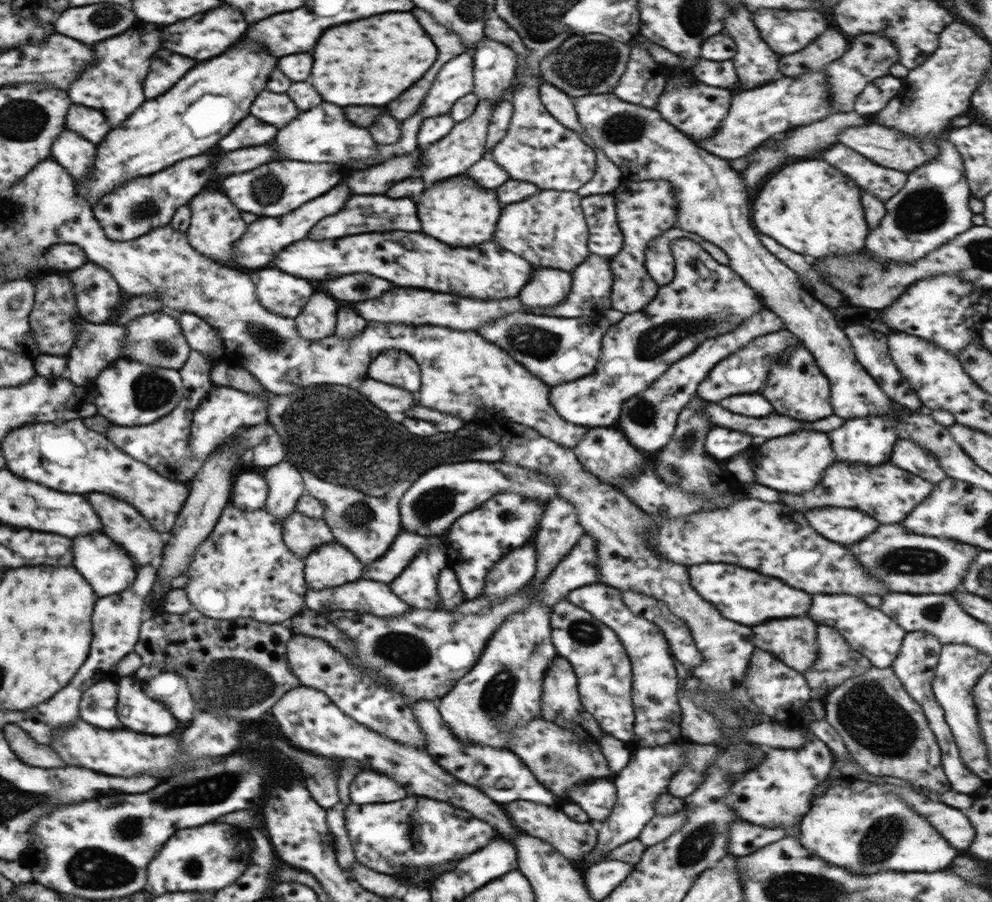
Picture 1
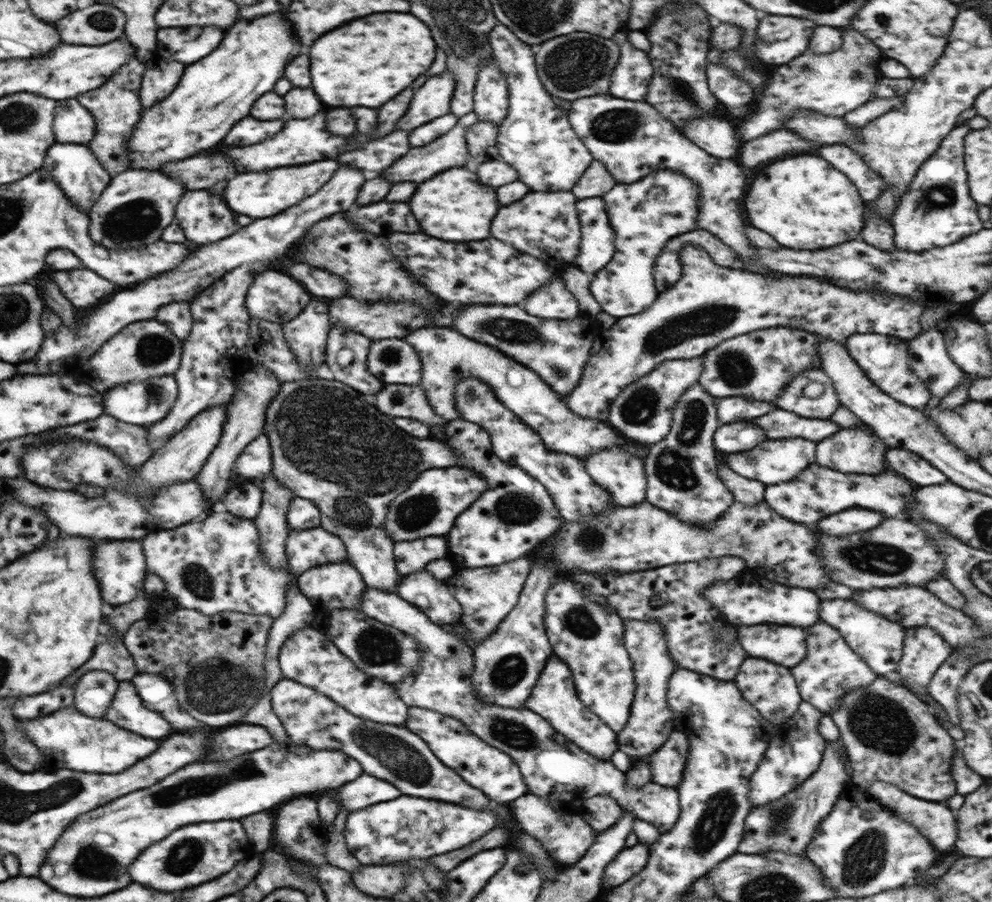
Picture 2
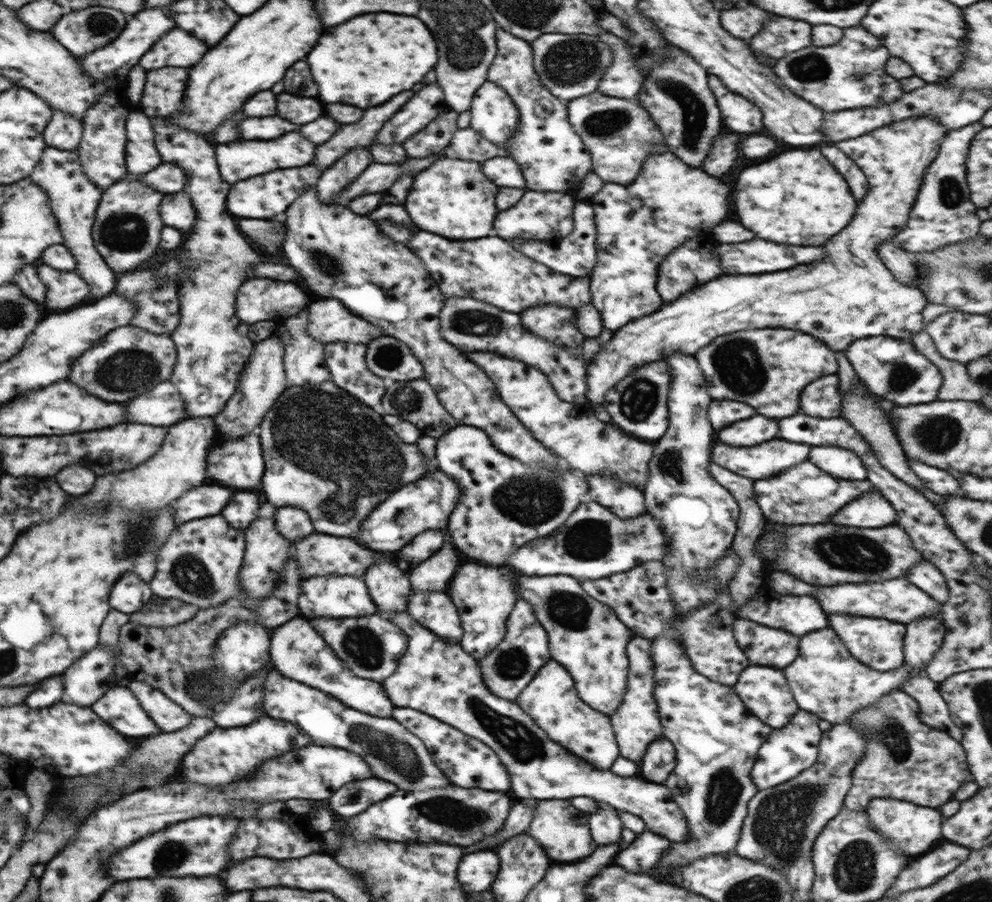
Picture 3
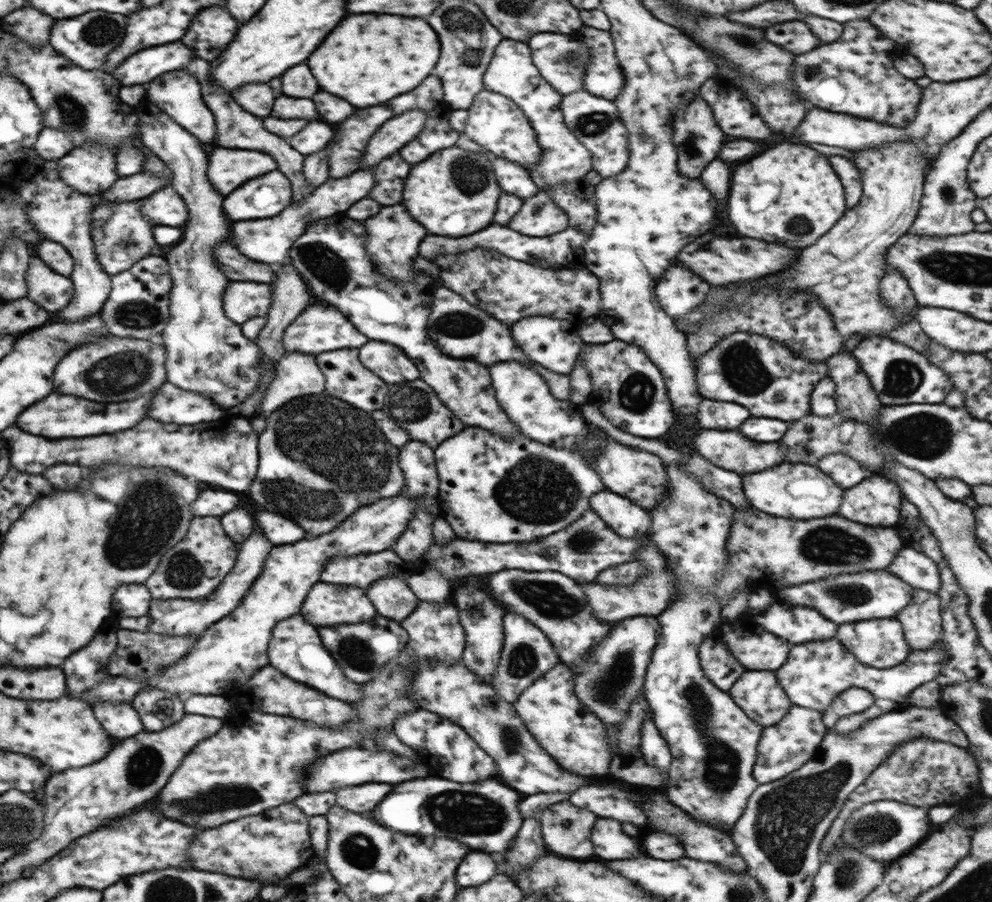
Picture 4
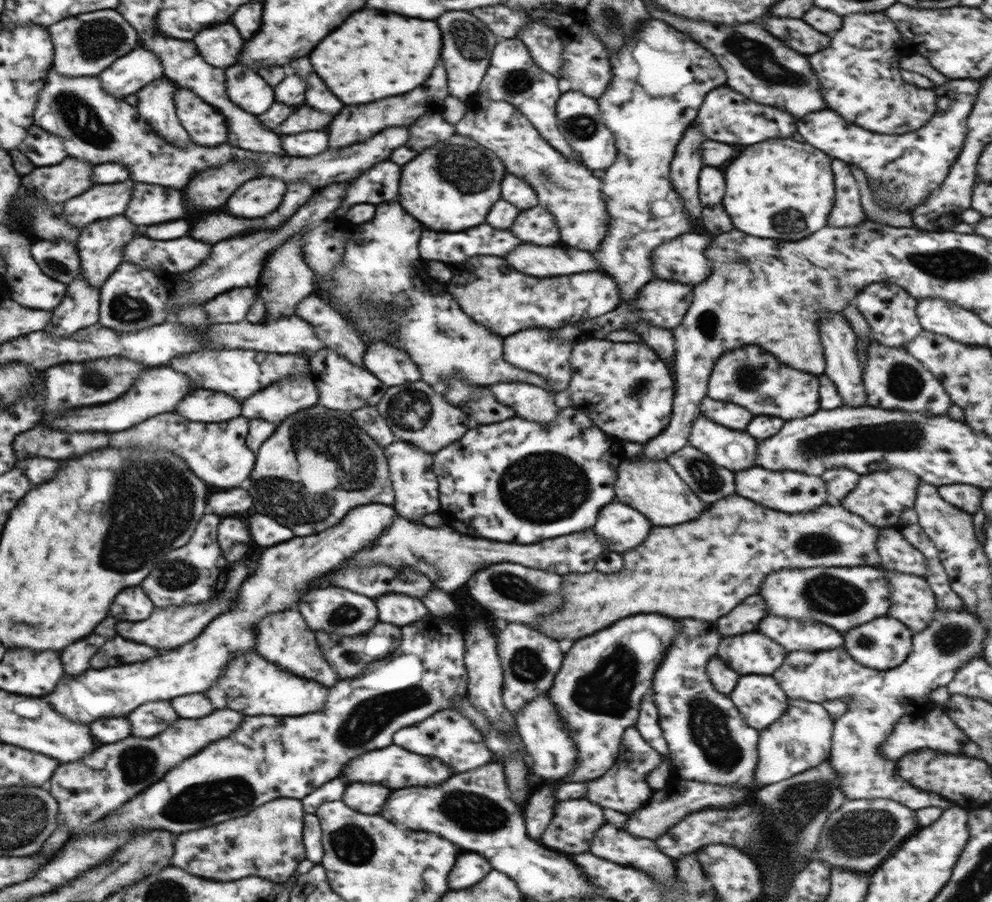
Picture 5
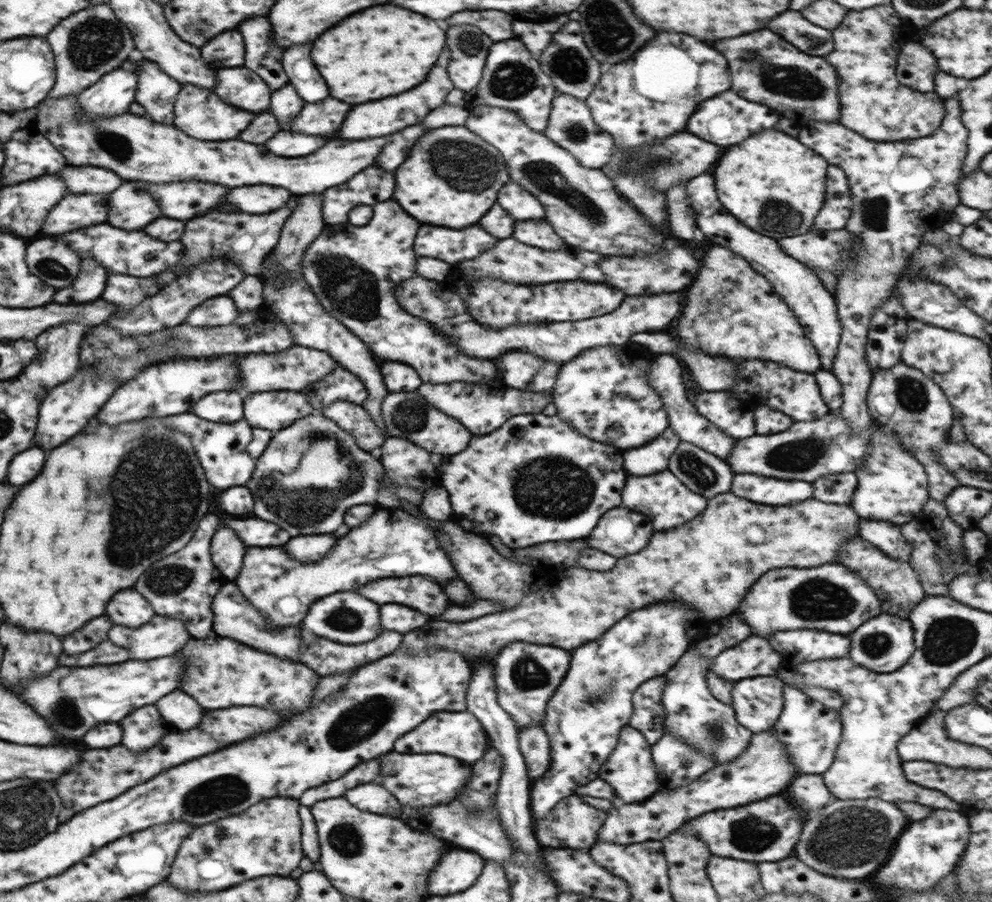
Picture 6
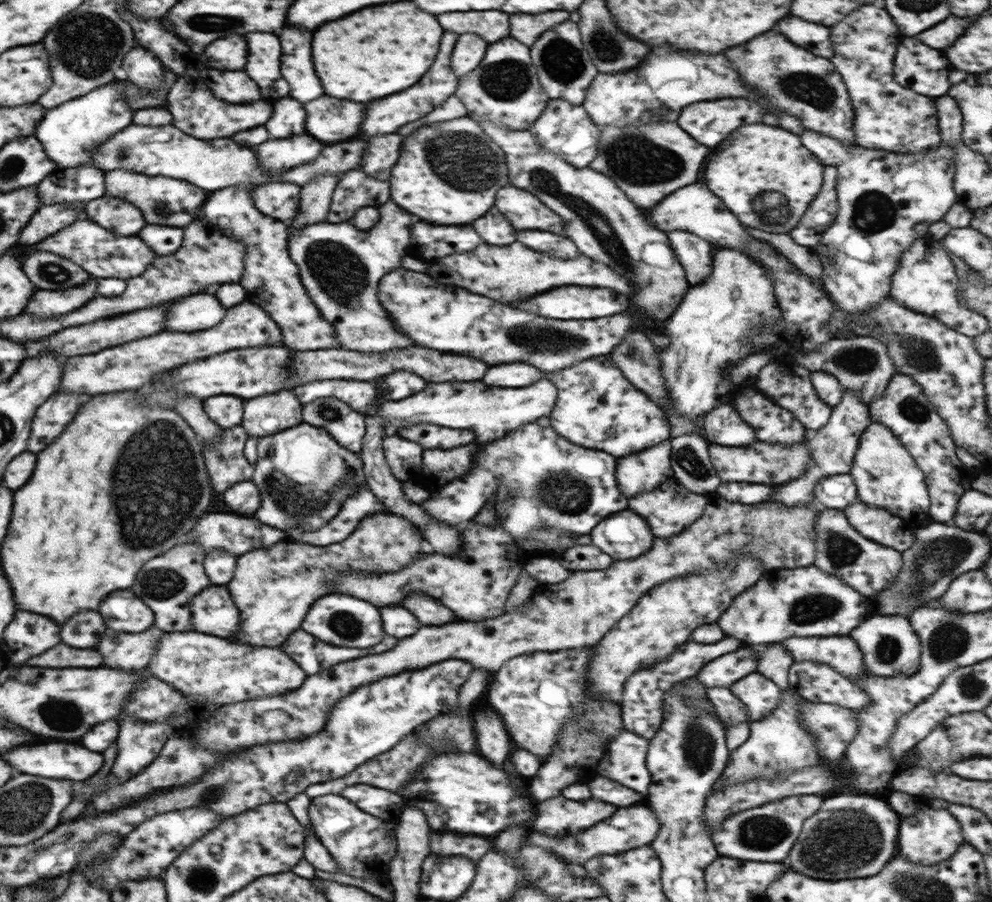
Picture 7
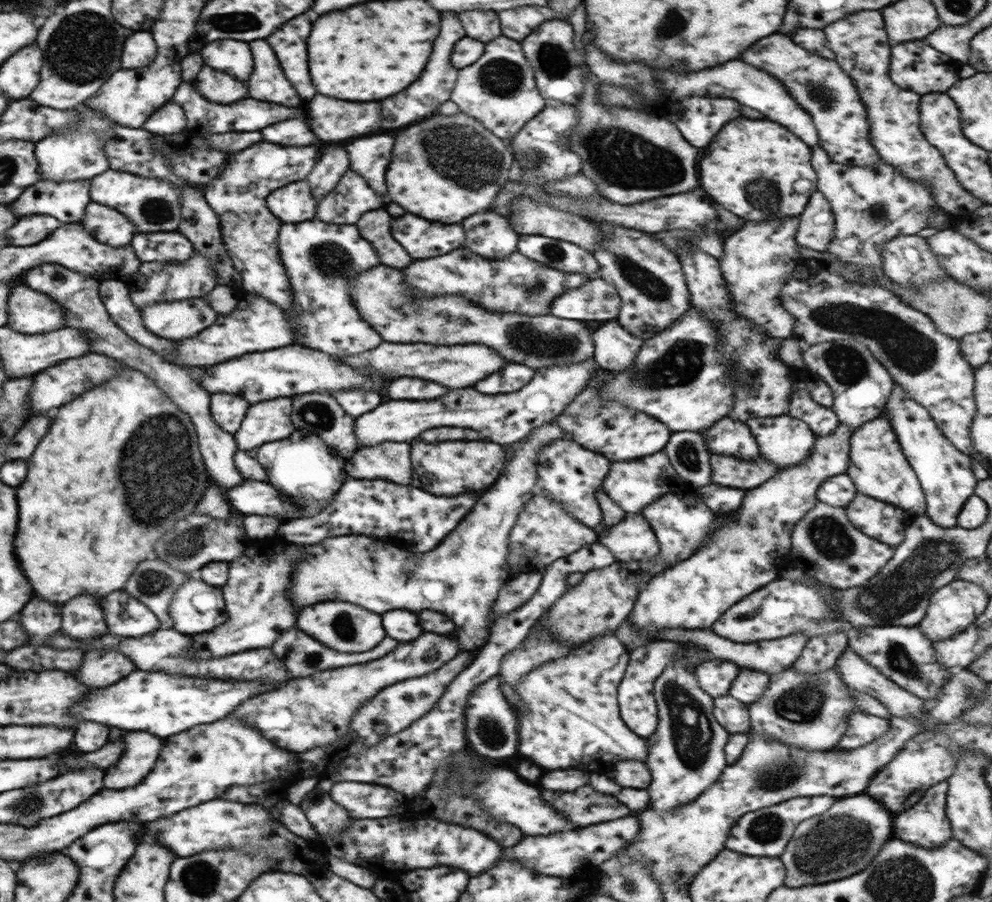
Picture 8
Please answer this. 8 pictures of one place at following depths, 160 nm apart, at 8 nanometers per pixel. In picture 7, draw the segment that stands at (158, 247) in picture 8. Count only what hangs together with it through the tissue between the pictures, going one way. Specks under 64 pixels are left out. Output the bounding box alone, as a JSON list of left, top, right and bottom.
[137,224,184,256]

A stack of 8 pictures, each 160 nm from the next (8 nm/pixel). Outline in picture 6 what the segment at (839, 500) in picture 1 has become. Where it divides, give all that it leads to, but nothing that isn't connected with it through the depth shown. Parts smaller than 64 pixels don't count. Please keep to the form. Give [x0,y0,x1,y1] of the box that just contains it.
[730,474,814,506]

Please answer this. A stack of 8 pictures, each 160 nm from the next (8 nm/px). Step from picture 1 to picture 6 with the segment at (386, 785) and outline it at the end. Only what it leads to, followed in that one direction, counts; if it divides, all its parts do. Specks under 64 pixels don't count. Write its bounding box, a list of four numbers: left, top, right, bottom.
[344,784,400,818]

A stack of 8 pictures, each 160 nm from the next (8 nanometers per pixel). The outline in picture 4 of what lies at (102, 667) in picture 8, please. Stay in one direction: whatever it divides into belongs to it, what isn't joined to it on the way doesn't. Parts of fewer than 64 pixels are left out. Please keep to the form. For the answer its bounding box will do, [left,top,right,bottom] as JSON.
[118,530,274,636]

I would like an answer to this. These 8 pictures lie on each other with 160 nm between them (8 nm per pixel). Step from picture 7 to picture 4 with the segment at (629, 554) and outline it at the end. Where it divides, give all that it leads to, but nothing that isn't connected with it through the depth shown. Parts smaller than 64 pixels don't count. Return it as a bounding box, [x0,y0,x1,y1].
[590,490,650,538]

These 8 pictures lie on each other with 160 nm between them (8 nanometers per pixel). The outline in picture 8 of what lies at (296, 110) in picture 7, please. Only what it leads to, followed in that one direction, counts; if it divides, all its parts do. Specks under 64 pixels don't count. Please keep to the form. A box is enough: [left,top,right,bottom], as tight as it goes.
[262,120,318,146]

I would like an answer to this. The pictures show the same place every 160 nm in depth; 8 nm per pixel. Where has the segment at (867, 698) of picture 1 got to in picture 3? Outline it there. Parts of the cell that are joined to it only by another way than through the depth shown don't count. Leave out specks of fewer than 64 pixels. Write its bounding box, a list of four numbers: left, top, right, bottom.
[843,689,974,812]

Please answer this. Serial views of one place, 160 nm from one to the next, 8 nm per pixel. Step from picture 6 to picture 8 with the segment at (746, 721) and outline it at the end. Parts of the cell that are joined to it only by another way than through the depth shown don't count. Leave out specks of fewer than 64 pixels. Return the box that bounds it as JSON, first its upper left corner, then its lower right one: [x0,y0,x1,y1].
[729,667,769,705]

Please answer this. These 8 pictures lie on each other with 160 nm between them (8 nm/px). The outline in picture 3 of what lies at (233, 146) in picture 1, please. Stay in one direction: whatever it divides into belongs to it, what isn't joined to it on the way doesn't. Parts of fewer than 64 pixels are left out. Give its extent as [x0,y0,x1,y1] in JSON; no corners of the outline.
[240,116,298,140]

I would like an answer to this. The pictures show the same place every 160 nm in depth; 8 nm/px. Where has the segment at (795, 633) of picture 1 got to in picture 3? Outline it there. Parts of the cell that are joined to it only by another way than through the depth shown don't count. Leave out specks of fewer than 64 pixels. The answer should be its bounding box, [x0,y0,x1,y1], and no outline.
[733,620,798,668]

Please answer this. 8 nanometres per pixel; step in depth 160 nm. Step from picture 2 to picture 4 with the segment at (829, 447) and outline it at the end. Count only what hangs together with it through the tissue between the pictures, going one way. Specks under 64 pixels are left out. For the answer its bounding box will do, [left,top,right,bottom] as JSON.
[817,453,870,488]

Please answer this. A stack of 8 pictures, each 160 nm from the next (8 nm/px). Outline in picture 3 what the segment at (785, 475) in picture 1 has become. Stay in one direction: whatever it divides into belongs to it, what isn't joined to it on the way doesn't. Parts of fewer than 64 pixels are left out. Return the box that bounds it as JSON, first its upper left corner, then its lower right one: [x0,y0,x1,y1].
[711,440,810,480]

